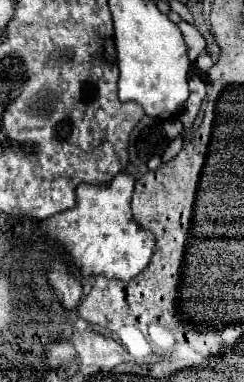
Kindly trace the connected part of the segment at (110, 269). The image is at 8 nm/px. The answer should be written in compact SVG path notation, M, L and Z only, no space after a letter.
M125 172L115 176L111 184L81 184L77 188L77 206L61 212L59 220L51 216L43 222L43 230L63 246L71 264L79 268L81 274L131 280L149 264L155 240L133 220L129 206L133 190L135 178Z

